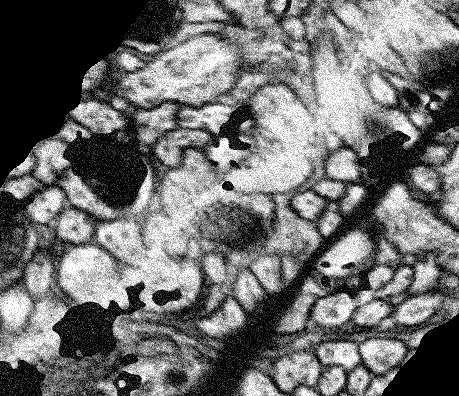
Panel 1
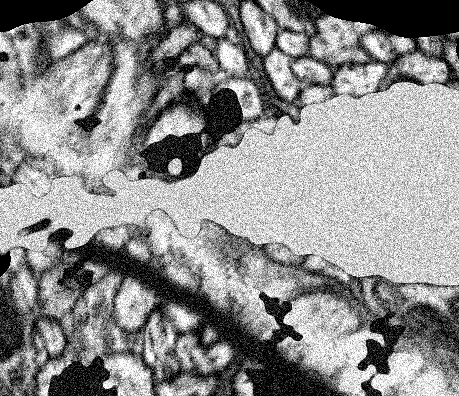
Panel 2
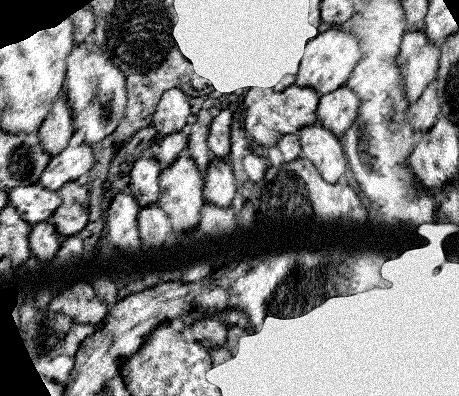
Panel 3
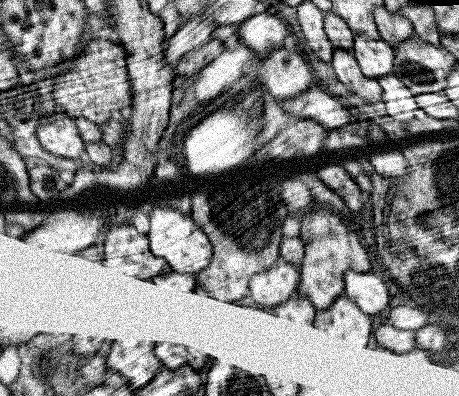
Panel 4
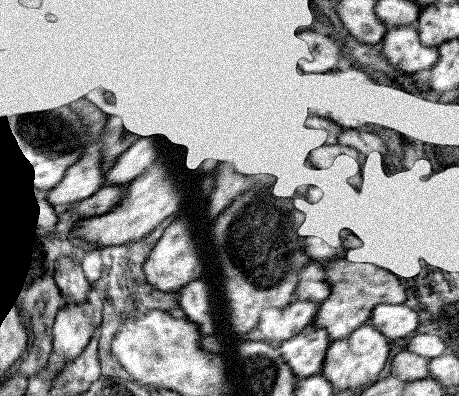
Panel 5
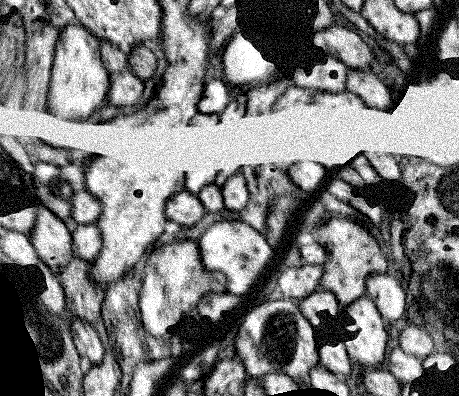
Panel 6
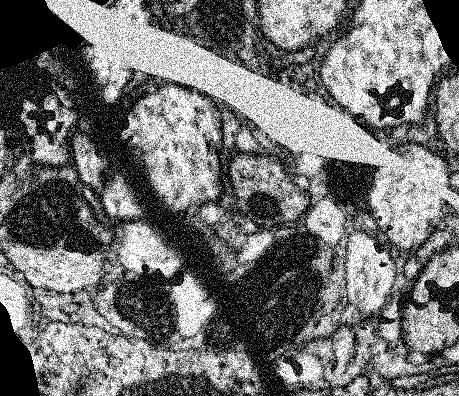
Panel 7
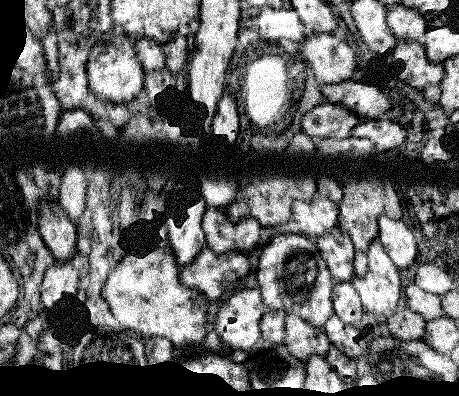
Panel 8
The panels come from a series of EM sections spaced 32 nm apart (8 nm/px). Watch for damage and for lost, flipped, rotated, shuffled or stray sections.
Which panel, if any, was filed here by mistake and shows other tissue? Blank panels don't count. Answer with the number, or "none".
7

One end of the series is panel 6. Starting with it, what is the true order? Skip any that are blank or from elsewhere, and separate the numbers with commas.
6, 2, 1, 5, 8, 4, 3

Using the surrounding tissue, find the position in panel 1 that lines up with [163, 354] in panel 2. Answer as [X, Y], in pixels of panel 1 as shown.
[206, 121]

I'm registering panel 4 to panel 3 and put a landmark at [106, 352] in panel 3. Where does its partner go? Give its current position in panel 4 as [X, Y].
[143, 44]

